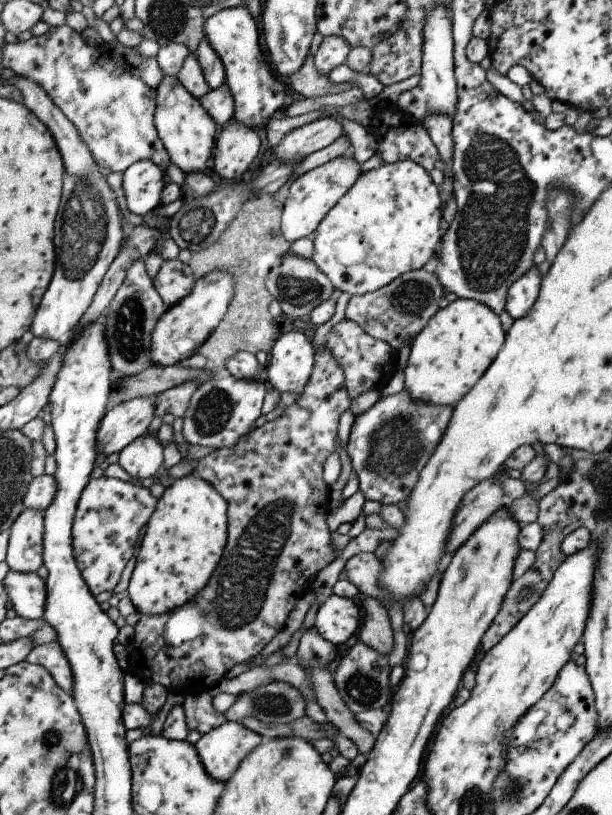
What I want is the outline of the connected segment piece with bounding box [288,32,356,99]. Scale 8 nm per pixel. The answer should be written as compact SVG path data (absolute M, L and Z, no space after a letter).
M319 32L314 35L310 45L310 54L306 57L302 68L288 78L288 83L295 93L305 98L316 98L328 94L338 94L352 89L354 86L351 82L332 84L329 77L320 75L314 65L314 54L320 48L324 41L324 36Z

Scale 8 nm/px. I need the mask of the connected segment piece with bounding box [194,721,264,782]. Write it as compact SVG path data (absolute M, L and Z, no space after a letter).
M226 721L201 736L194 746L206 774L218 782L225 782L248 752L263 742L263 738L242 723Z

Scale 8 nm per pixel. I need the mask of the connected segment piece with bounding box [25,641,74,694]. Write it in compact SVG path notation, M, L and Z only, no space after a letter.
M58 641L40 644L32 648L25 658L29 663L42 665L54 678L56 684L68 694L73 691L74 674L70 662Z

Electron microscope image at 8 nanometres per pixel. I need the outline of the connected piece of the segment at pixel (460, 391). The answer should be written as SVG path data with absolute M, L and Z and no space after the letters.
M458 298L438 310L420 333L414 338L410 348L410 358L404 372L404 390L406 394L412 396L414 402L424 402L424 404L438 404L438 406L458 405L458 402L480 381L486 370L494 362L494 358L504 345L506 336L502 330L499 316L496 315L488 306L474 299Z

